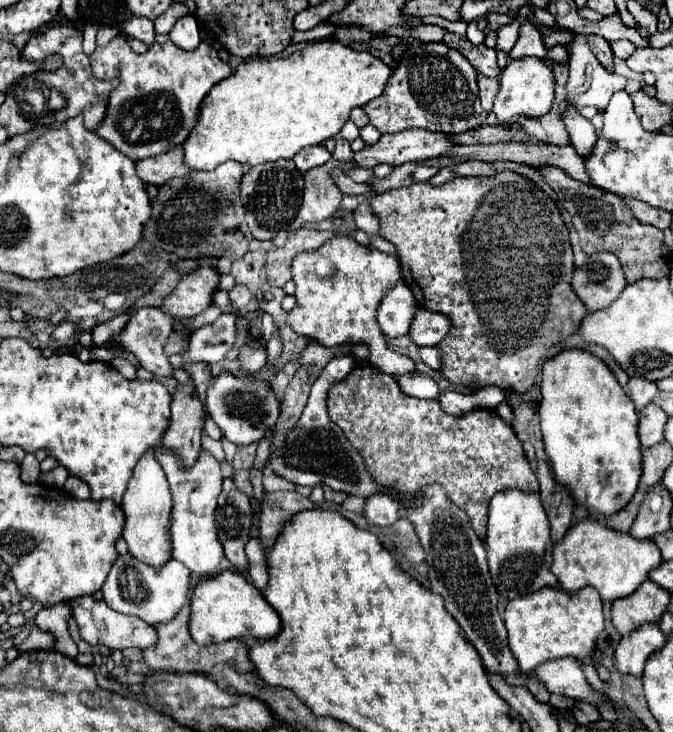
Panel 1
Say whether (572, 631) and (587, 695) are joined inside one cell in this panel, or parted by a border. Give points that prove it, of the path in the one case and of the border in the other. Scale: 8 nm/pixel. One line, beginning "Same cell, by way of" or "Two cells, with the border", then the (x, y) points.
Two cells, with the border (531, 672), (546, 661), (572, 657), (581, 665), (588, 685), (596, 691)

